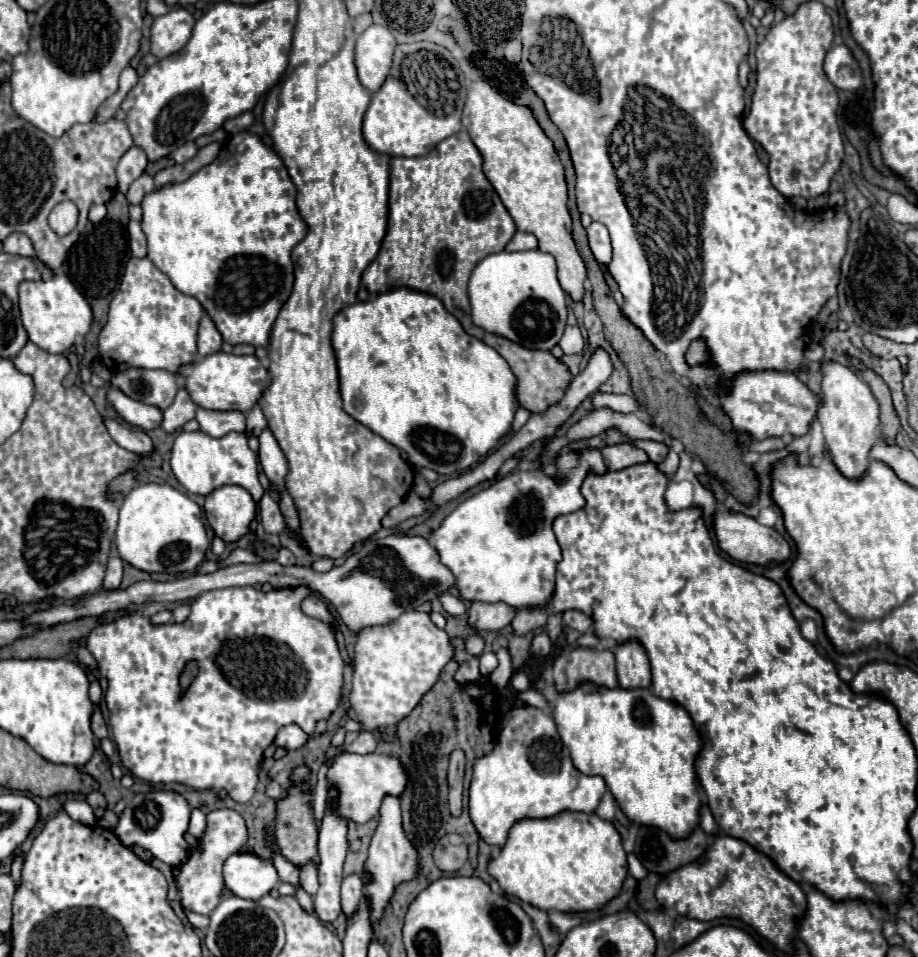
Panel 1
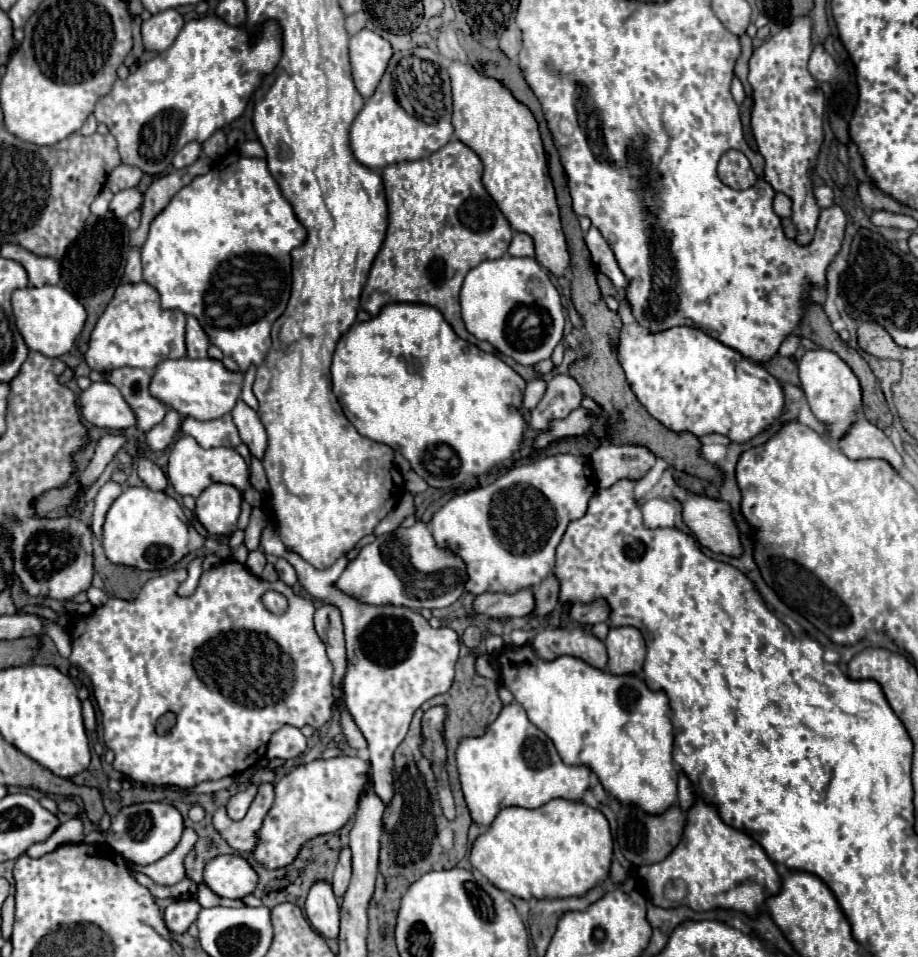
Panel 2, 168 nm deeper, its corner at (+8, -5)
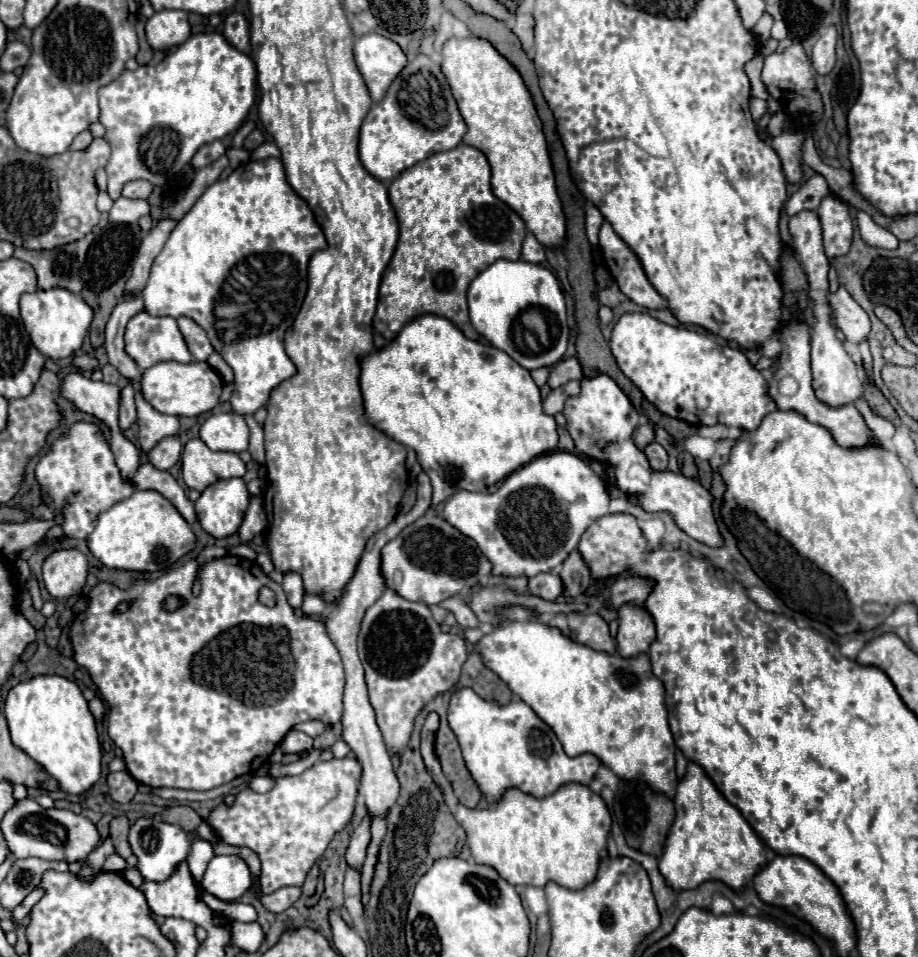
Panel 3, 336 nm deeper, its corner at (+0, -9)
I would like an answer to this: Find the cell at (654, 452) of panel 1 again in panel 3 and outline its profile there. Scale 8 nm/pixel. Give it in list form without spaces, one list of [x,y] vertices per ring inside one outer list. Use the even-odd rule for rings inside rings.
[[[650,443],[644,447],[644,455],[648,457],[648,463],[650,463],[650,469],[652,471],[666,471],[666,465],[668,465],[668,455],[666,451],[662,449],[662,445],[658,443]]]

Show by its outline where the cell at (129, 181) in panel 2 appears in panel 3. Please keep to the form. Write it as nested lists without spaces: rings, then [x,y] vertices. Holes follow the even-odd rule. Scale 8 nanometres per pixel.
[[[142,179],[126,183],[122,189],[122,195],[130,197],[130,199],[148,199],[150,193],[152,193],[152,185],[148,181],[142,181]]]

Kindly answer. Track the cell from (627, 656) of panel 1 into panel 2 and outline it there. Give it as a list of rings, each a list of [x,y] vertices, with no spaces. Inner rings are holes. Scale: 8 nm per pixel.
[[[612,627],[604,639],[608,649],[608,671],[614,675],[642,673],[646,643],[636,627]]]

